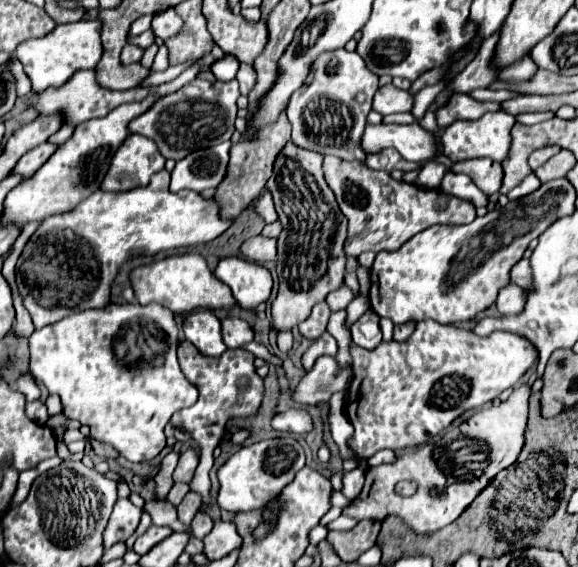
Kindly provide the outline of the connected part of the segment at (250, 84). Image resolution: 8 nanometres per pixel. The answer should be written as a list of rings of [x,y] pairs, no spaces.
[[[241,64],[239,74],[237,74],[237,80],[241,84],[241,94],[247,96],[255,88],[255,84],[257,84],[257,72],[253,70],[251,64]]]

